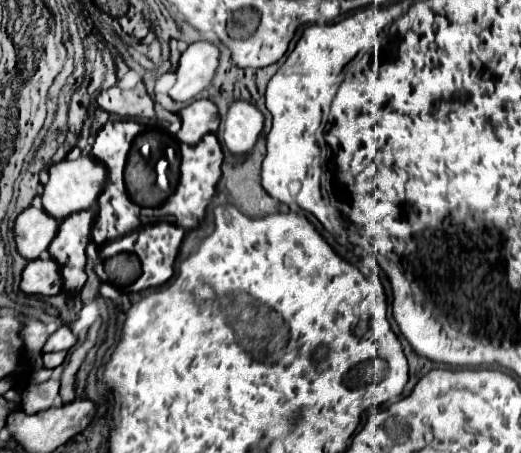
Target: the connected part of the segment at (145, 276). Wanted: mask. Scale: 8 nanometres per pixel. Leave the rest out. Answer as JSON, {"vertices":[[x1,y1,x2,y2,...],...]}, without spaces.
{"vertices":[[155,224,155,226,145,226,145,228,139,228,131,234,125,234,117,240,113,240,113,248,115,252,131,252,131,254,137,254,137,258,141,258,141,276,139,280,135,280,131,286,129,286,129,292,139,292,139,290,147,290,147,288,155,288,155,286,161,286,165,284,171,276,173,276,173,262,177,258,177,252,179,252,179,246,181,246,181,240,183,240,183,228,179,226,171,226,171,224]]}

